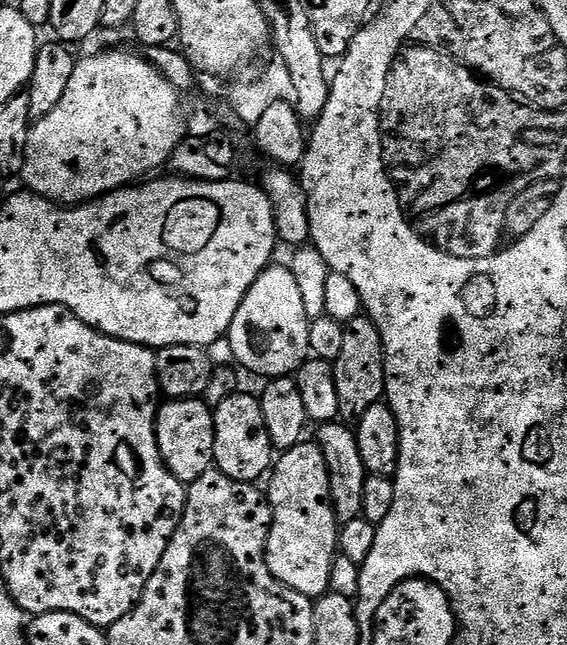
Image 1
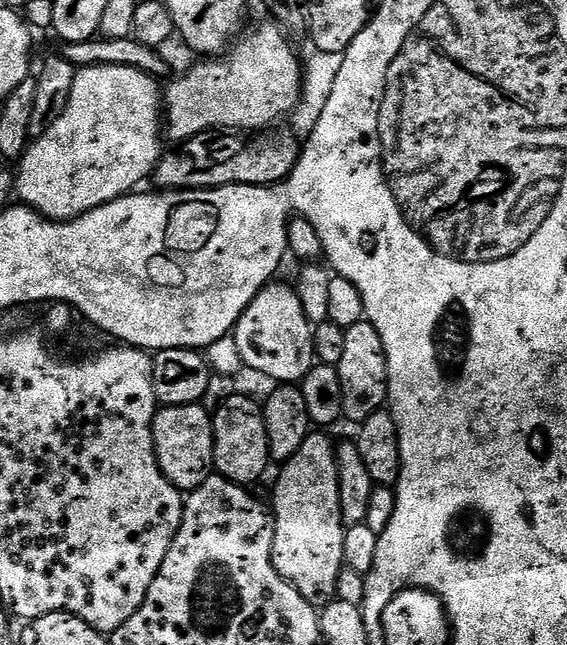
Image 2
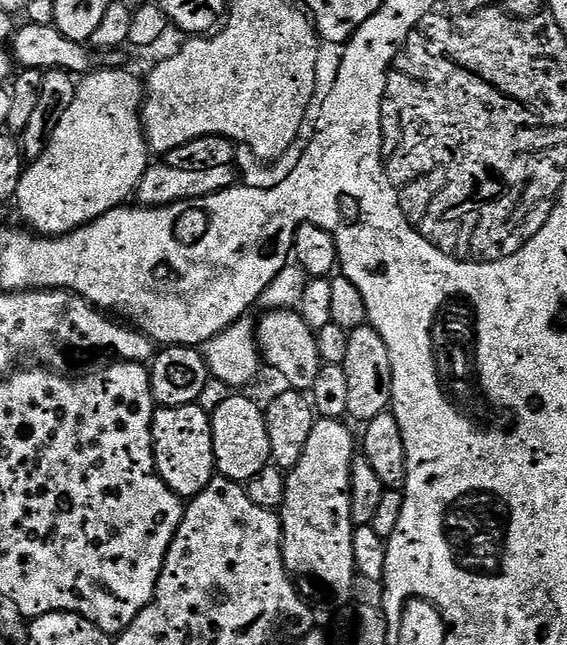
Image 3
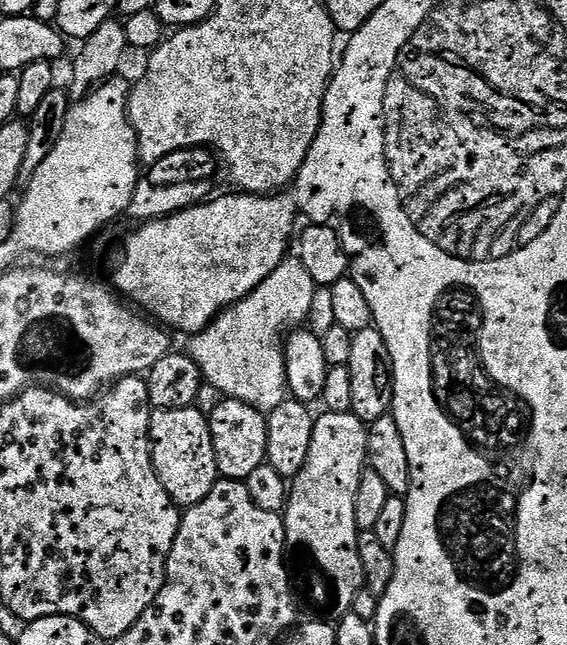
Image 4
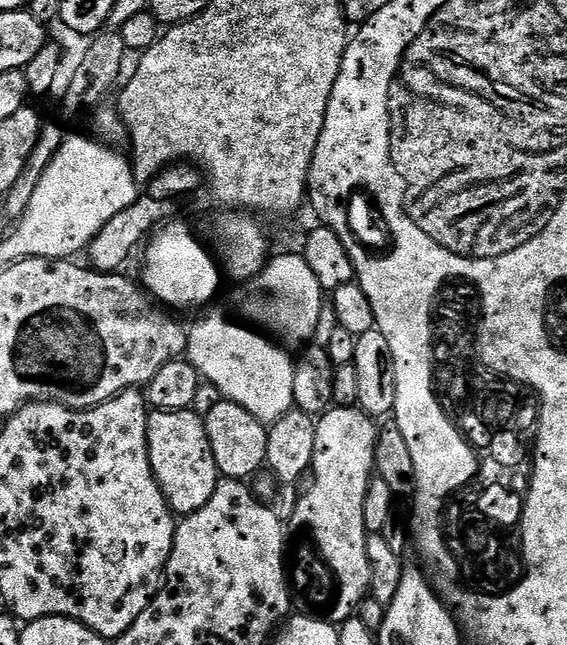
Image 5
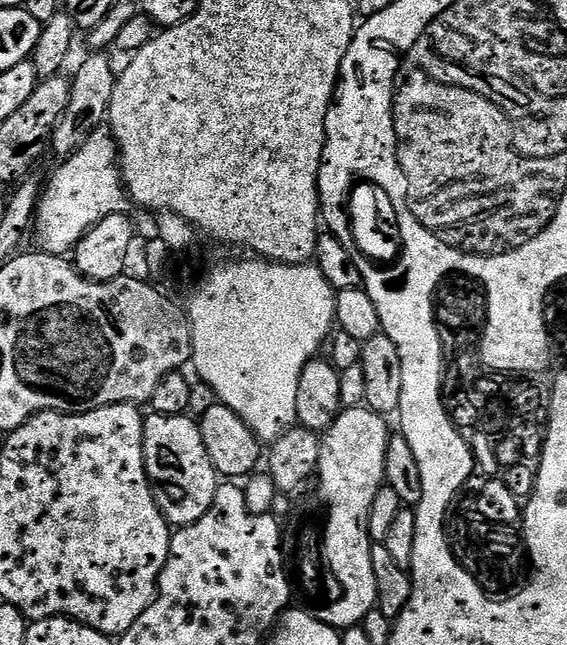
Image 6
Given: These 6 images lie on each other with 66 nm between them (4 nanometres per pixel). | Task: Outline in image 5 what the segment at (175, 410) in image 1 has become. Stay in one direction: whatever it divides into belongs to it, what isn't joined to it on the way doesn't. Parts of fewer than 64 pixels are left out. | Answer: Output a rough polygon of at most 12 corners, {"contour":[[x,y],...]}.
{"contour":[[149,411],[148,457],[177,517],[218,473],[204,416]]}

